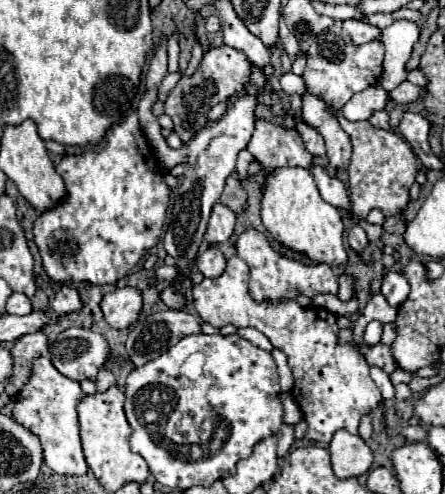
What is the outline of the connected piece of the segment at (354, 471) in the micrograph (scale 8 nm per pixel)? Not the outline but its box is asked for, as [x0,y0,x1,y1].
[329,430,373,478]

